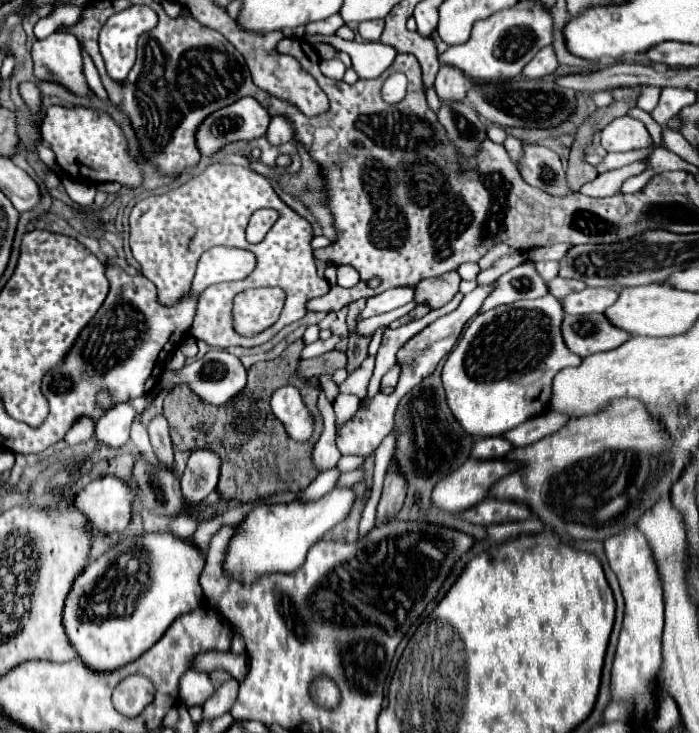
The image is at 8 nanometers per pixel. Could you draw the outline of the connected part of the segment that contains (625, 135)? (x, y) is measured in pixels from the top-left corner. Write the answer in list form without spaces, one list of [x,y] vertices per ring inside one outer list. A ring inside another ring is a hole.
[[[628,115],[614,119],[602,129],[602,147],[606,151],[630,151],[648,145],[652,145],[652,139],[644,123]]]

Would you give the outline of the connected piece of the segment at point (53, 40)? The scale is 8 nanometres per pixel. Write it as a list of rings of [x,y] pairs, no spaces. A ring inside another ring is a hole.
[[[52,33],[32,45],[34,77],[66,87],[78,97],[92,97],[92,89],[84,75],[84,59],[80,43],[70,33]]]

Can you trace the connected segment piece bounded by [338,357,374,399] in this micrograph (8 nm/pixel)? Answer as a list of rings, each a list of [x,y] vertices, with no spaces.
[[[366,357],[362,365],[352,375],[348,375],[348,379],[338,387],[340,393],[354,393],[362,399],[366,395],[368,381],[372,377],[372,369],[374,369],[374,357]]]

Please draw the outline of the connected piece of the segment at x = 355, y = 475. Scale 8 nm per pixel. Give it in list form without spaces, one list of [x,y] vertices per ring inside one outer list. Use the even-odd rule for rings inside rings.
[[[356,469],[356,471],[352,471],[352,473],[342,473],[340,475],[340,479],[338,479],[338,483],[336,483],[336,487],[340,489],[340,487],[352,487],[354,483],[358,483],[362,479],[362,473]]]

